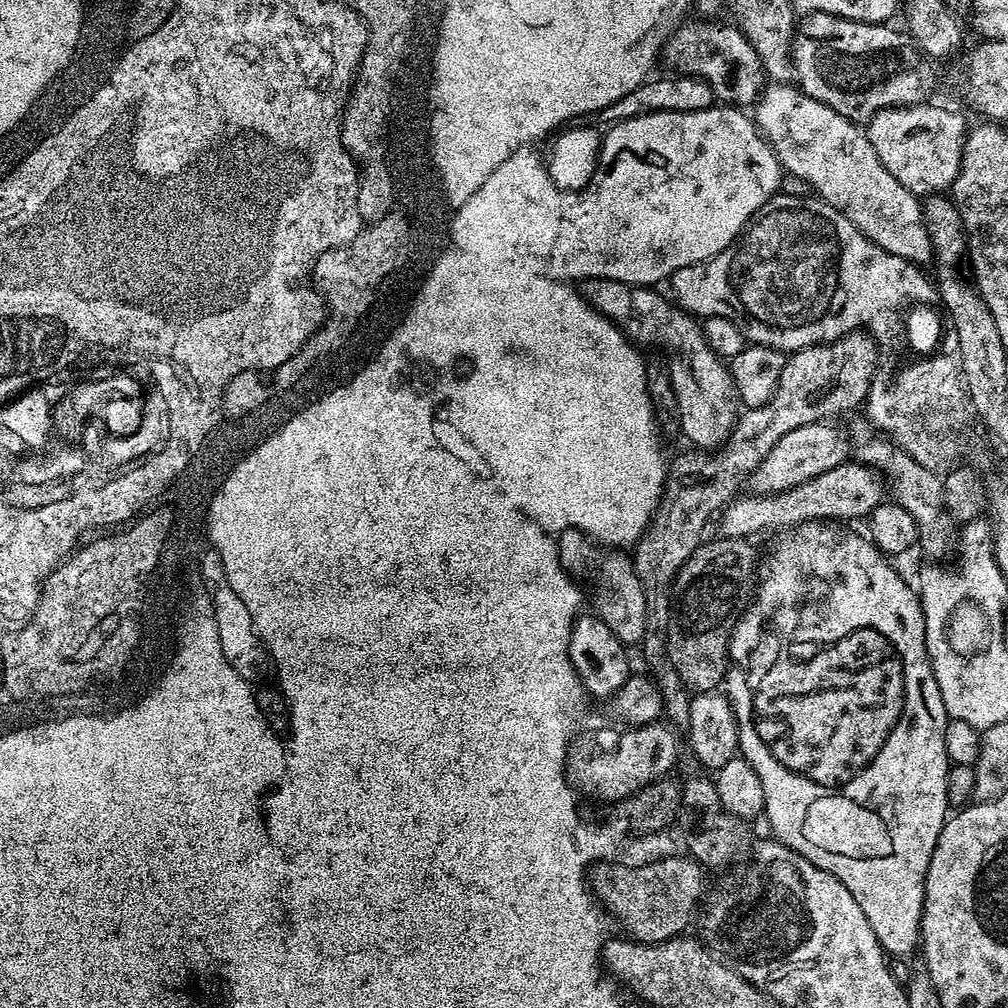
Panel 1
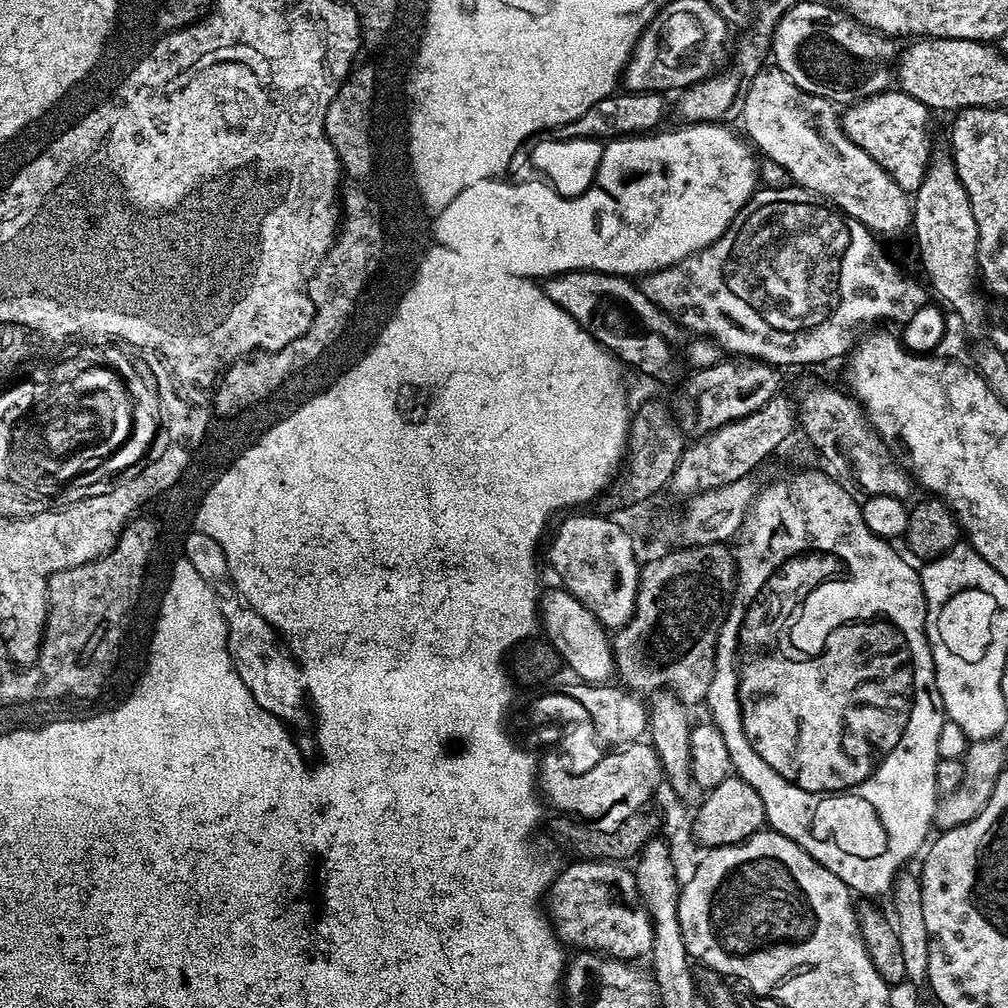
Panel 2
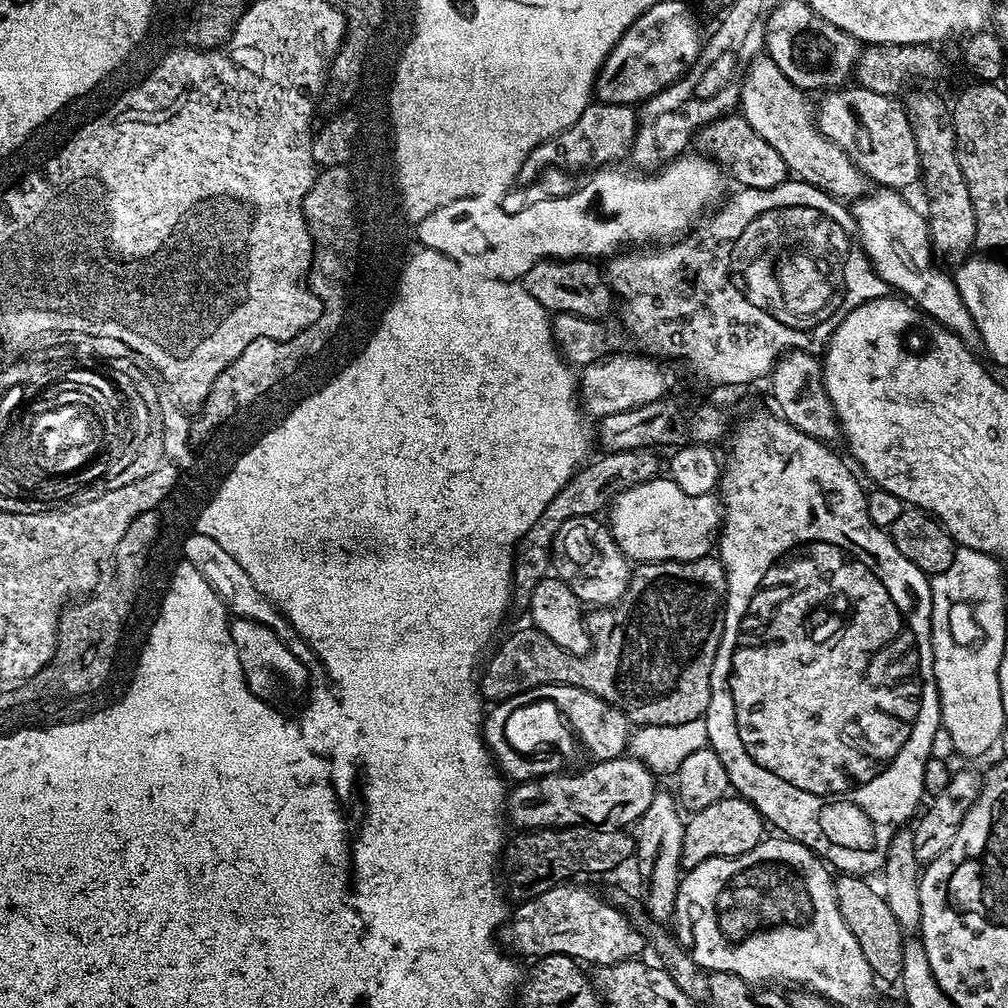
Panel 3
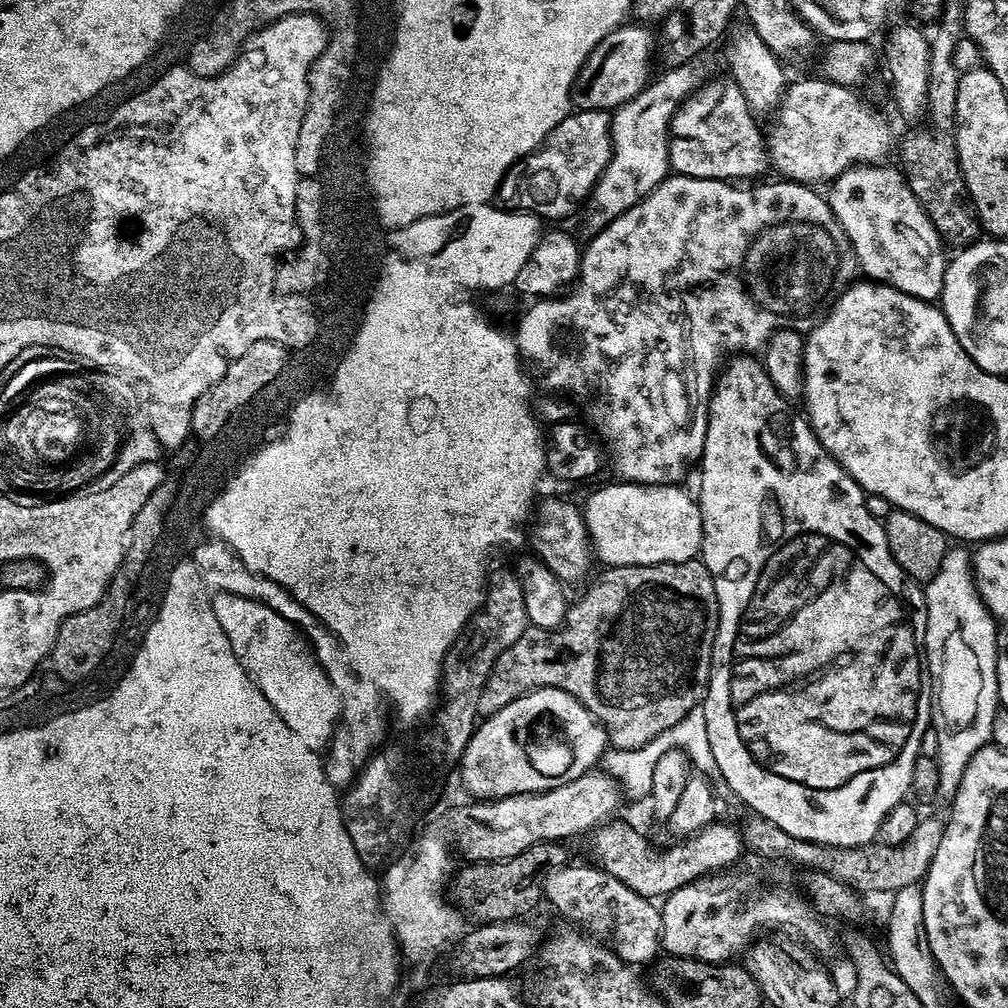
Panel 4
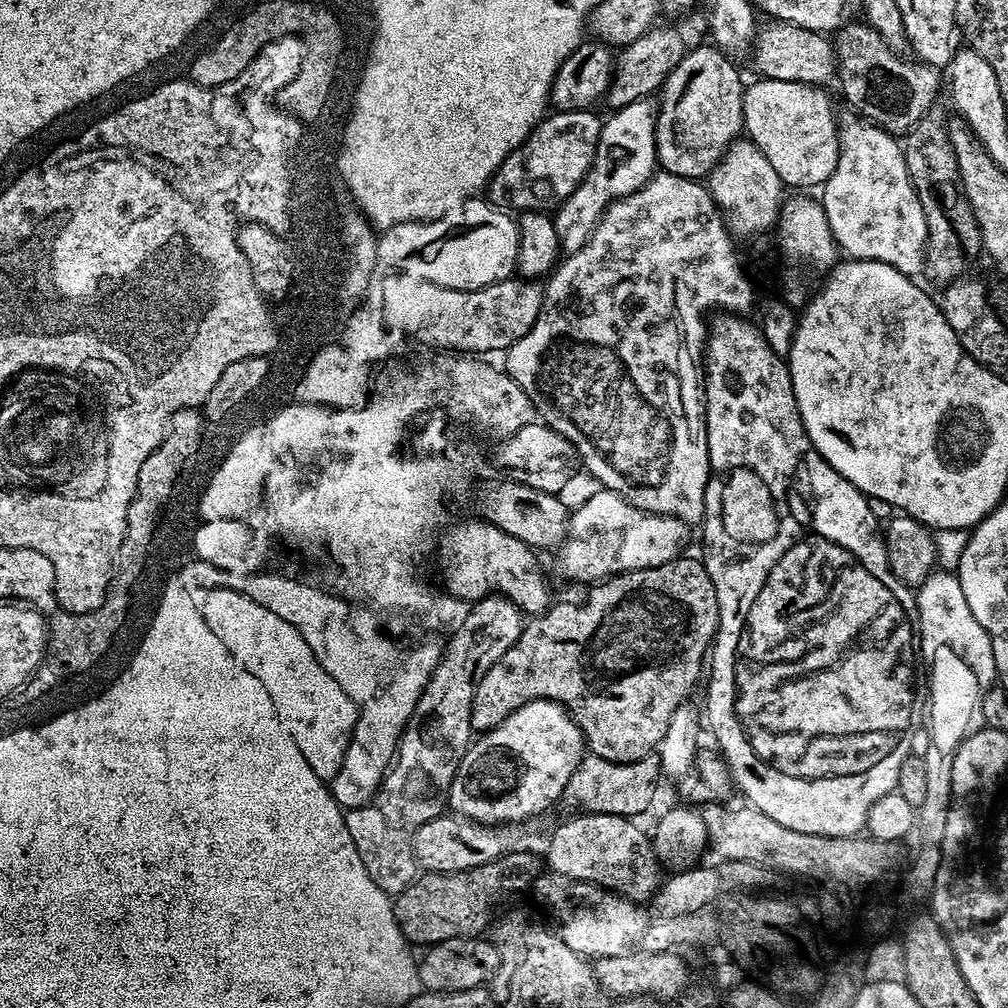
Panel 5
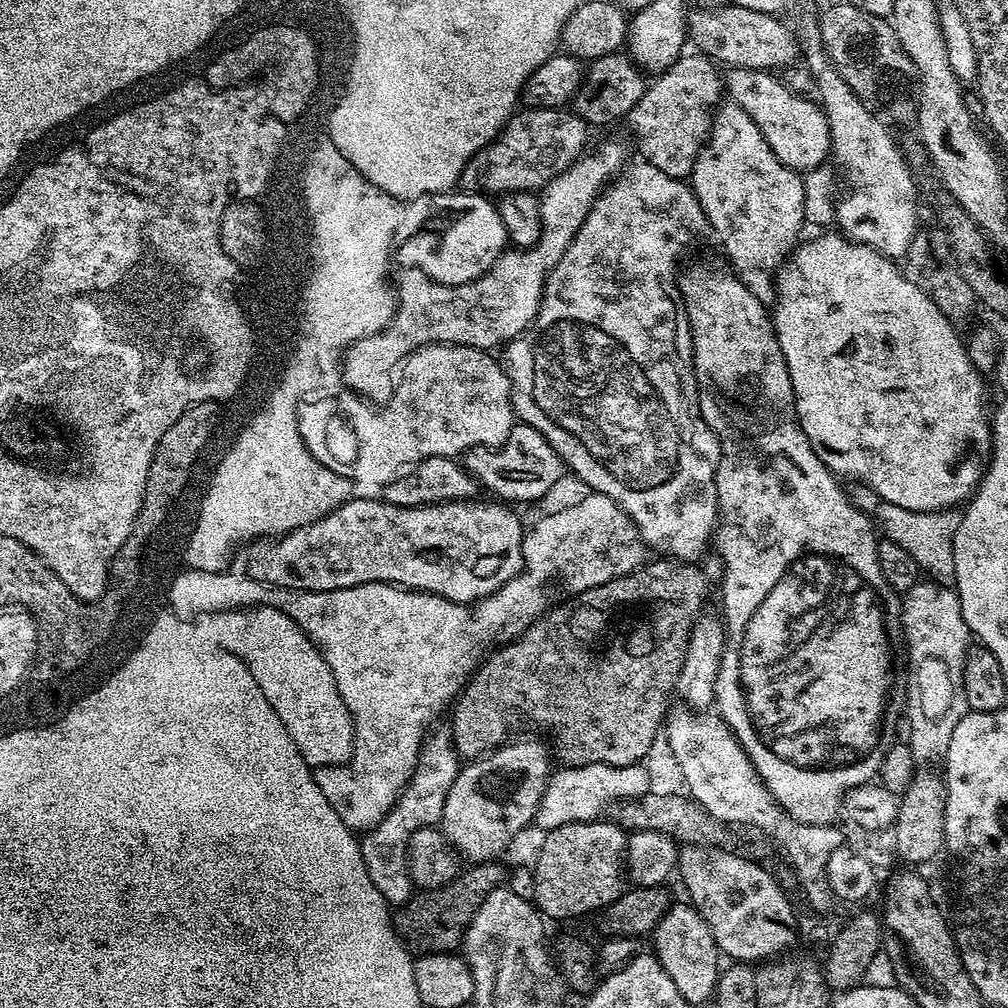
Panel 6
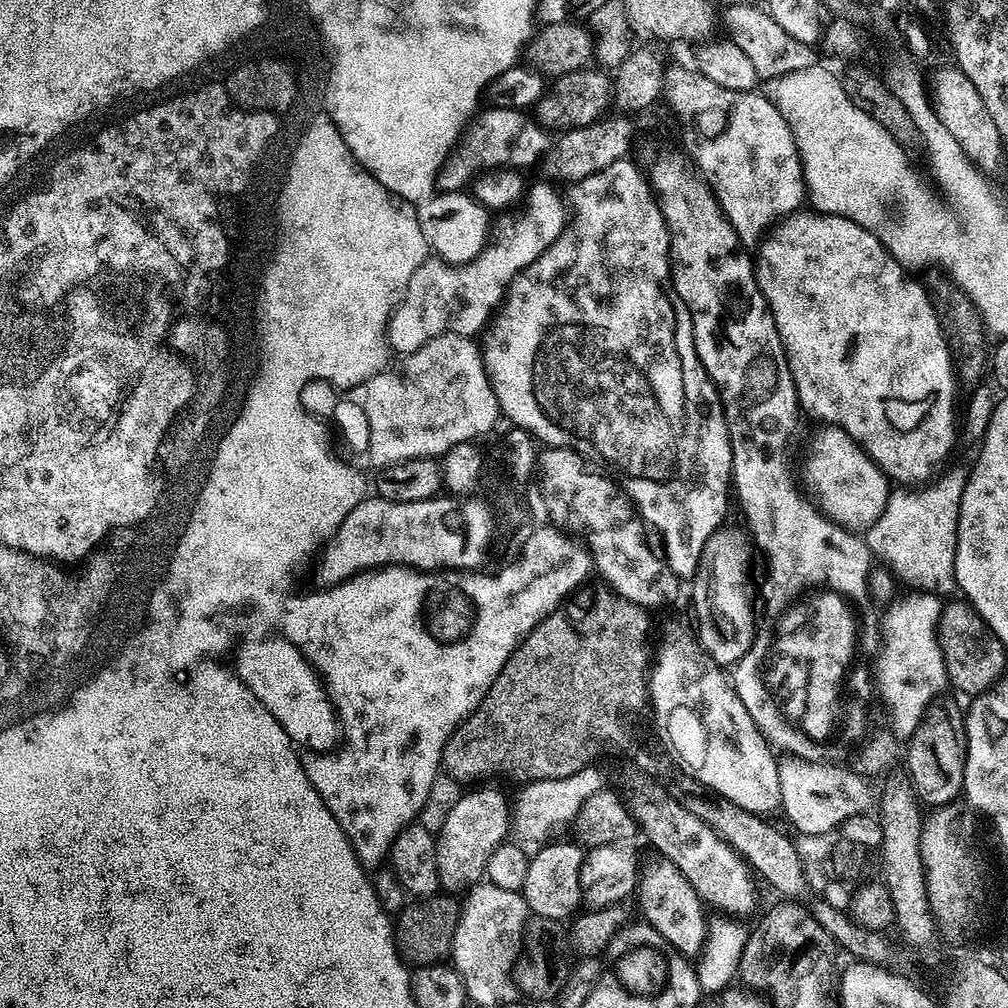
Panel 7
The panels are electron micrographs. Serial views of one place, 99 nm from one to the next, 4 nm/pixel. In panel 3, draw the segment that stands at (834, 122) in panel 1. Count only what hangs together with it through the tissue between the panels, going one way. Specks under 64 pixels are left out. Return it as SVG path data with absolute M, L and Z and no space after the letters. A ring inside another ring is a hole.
M761 54L744 75L738 108L760 137L778 150L793 177L816 185L841 202L851 202L869 191L870 181L841 148L822 135L807 98L805 89L794 86L768 55Z

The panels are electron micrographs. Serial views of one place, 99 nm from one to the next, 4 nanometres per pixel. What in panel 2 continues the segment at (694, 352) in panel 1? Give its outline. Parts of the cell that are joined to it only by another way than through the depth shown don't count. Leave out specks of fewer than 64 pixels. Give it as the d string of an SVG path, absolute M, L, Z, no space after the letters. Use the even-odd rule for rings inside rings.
M563 272L549 276L542 287L550 302L566 310L584 327L604 331L604 335L599 335L600 343L615 353L621 363L654 376L664 376L669 372L684 330L650 302L650 298L646 298L644 291L629 277L611 276L605 272Z

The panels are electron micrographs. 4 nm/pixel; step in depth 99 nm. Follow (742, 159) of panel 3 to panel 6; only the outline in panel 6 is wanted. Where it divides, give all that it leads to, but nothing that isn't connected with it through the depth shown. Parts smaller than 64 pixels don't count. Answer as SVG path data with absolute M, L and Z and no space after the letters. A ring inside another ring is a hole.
M692 52L681 56L674 66L653 80L634 109L628 112L626 124L638 140L645 163L657 166L664 174L684 180L691 175L697 154L711 133L714 109L724 94L723 79L713 61Z

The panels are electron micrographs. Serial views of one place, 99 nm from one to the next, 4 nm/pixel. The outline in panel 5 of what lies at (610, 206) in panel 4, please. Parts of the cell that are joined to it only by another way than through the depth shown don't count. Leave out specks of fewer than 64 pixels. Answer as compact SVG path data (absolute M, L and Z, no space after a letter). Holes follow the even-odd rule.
M651 99L630 102L630 106L615 109L611 113L612 117L601 123L596 157L590 166L590 170L584 175L584 181L576 187L574 194L570 194L570 198L566 198L566 202L561 204L554 212L561 253L571 254L582 250L582 246L586 246L590 234L596 229L600 219L604 217L604 211L615 200L621 200L630 194L634 194L634 190L641 188L657 171L655 132L658 108L655 103L653 105L652 103Z

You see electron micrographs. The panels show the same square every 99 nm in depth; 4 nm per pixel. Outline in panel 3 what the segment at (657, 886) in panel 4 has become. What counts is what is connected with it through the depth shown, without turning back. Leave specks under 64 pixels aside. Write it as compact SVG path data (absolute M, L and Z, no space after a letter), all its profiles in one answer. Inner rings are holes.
M729 794L723 800L714 802L702 810L691 813L684 825L684 849L681 865L685 869L698 866L698 862L706 862L719 856L737 856L746 854L746 850L754 850L761 840L765 839L766 821L749 800L739 794Z

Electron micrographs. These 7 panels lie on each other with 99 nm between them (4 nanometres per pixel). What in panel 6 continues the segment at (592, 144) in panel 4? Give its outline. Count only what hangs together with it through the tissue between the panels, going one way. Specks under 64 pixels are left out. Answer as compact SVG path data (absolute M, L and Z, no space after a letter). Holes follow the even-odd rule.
M525 107L517 111L495 140L470 158L460 175L459 191L487 194L492 198L506 192L539 193L562 170L585 155L589 147L588 132L590 125L575 111Z

